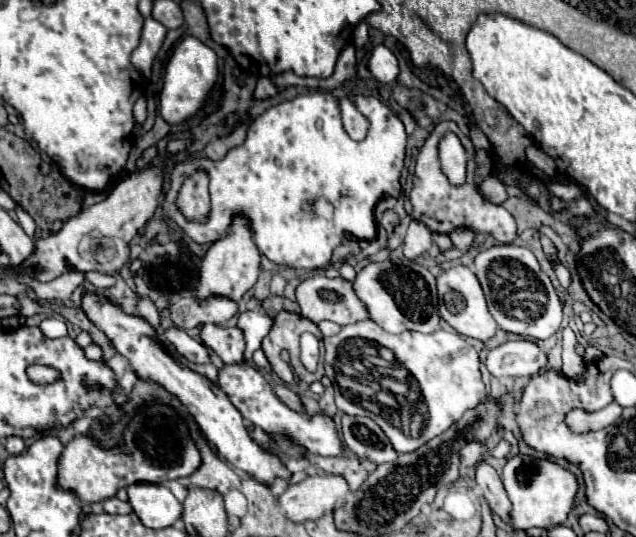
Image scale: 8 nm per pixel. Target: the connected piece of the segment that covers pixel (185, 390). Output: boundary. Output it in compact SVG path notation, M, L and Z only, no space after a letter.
M86 294L82 300L82 308L88 314L88 318L110 338L114 348L130 362L132 370L140 378L150 378L150 380L162 384L168 392L172 392L188 408L188 412L194 416L200 430L208 438L208 442L216 448L216 452L226 462L230 462L234 468L238 468L246 474L252 474L258 482L262 482L266 486L272 486L276 478L282 478L282 480L292 478L292 472L280 462L280 458L276 454L268 452L266 448L262 448L254 442L244 418L234 408L234 404L228 400L228 396L224 396L224 392L216 384L212 384L208 378L178 364L158 342L156 332L148 322L144 322L138 316L126 314L120 306L110 304L108 298L96 296L96 294Z

